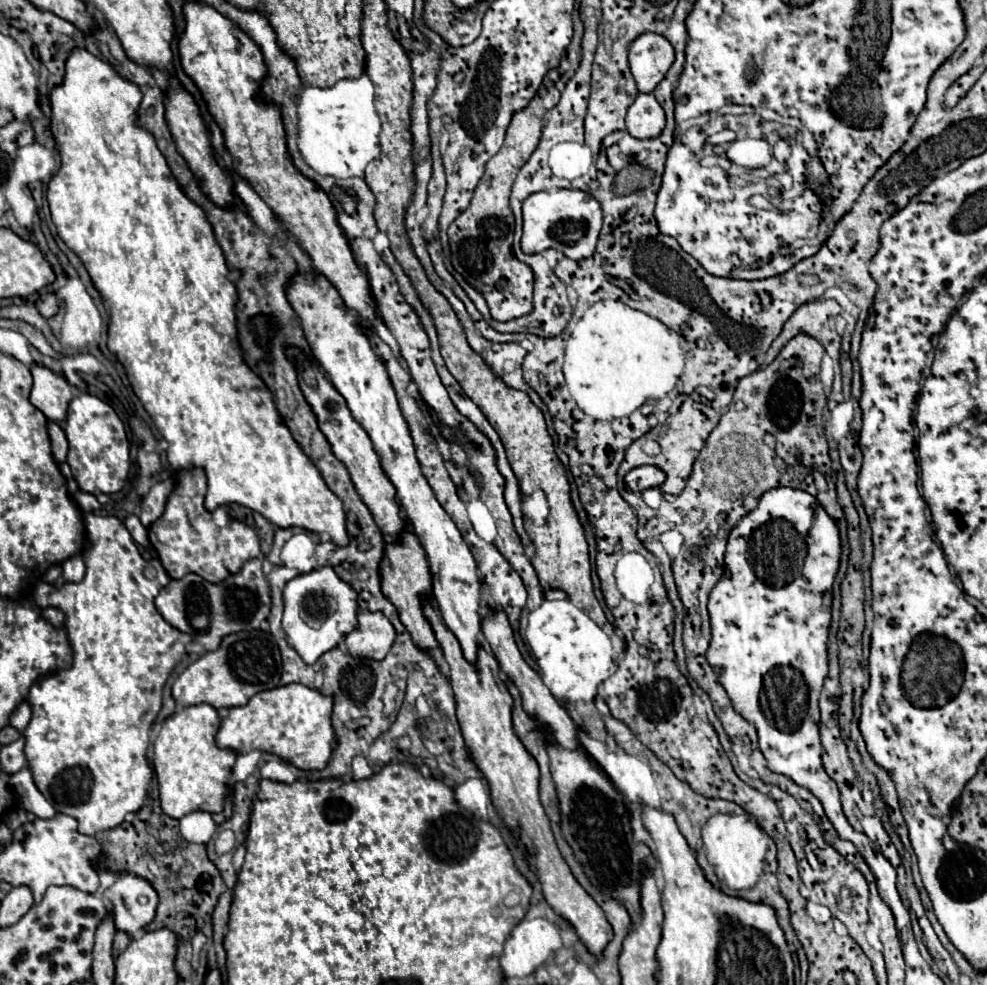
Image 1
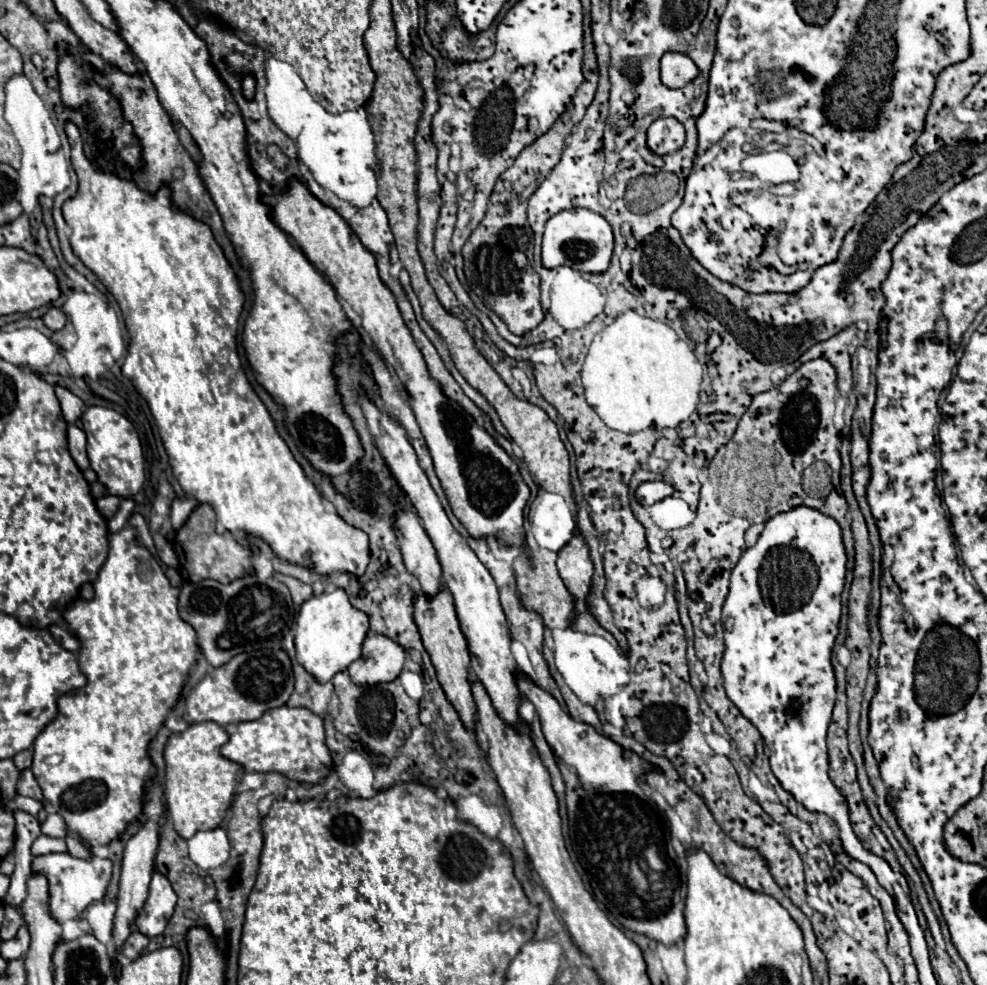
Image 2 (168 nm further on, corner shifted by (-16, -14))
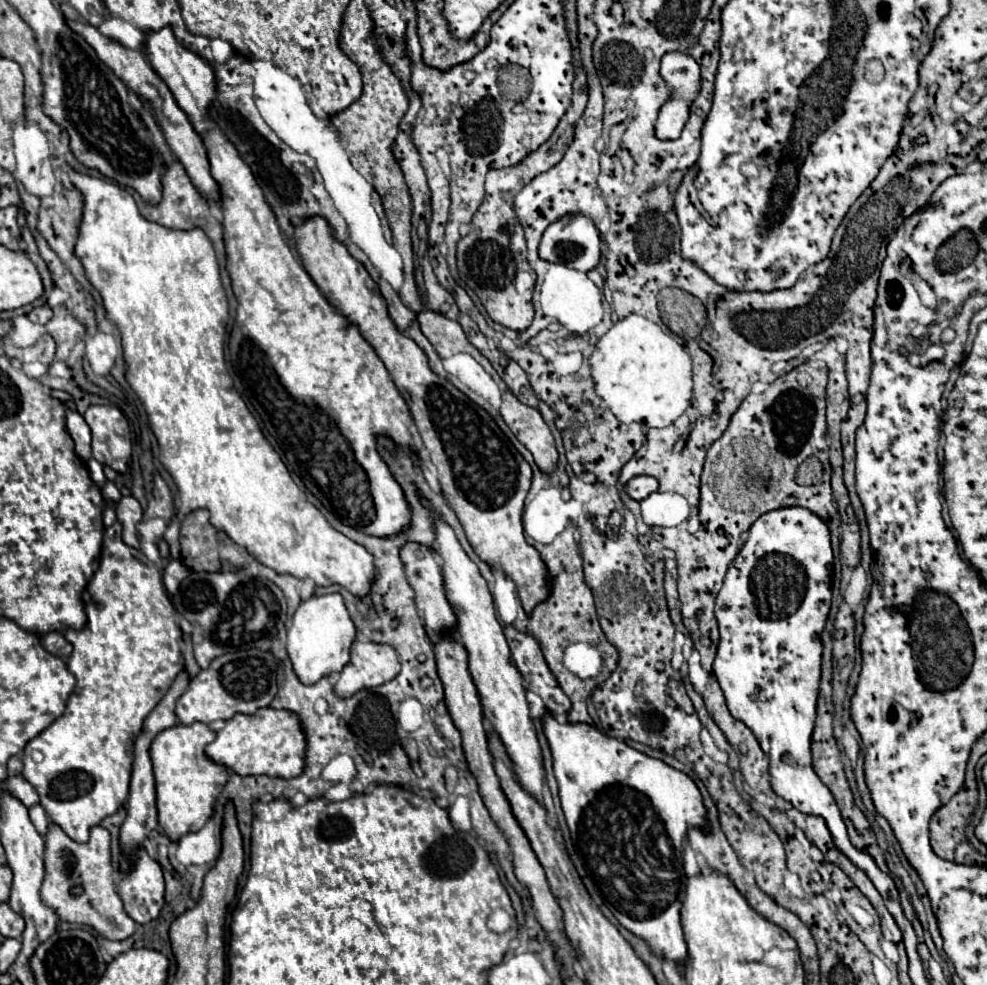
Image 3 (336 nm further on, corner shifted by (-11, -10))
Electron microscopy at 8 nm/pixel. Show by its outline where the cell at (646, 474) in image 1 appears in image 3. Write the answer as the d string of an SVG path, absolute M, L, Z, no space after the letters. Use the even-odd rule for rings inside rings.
M635 476L627 482L627 494L633 500L645 500L649 494L659 490L659 482L651 476Z

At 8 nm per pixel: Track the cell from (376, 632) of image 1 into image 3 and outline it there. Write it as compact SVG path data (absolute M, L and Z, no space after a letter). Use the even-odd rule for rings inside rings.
M355 640L351 646L351 660L345 664L335 684L335 694L341 698L353 696L357 690L393 680L399 670L401 664L393 646Z

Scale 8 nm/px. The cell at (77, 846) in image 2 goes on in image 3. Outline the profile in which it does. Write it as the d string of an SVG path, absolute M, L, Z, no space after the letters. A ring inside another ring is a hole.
M49 824L47 836L45 836L45 880L43 880L41 896L43 896L45 904L51 904L51 908L55 908L59 912L61 920L89 924L101 936L105 936L109 940L127 940L135 932L135 922L127 916L127 912L123 908L123 902L121 902L119 894L115 892L115 878L113 878L113 866L111 866L111 854L109 854L109 832L101 826L91 828L89 842L79 844L79 842L71 840L59 826ZM75 884L83 884L85 892L81 896L71 896L69 894L69 890Z

